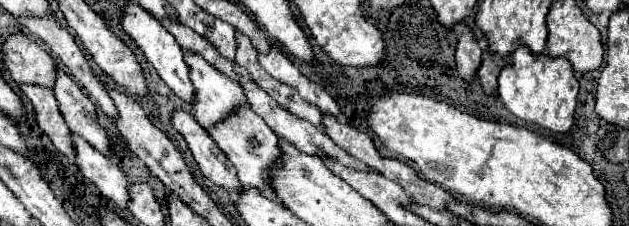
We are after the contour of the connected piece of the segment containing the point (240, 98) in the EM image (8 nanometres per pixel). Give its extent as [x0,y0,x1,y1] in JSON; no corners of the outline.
[184,50,248,130]

